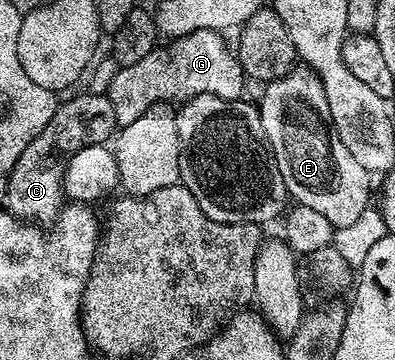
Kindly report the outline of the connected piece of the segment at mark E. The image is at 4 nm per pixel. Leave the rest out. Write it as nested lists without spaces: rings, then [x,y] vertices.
[[[295,66],[291,72],[285,74],[283,77],[277,77],[275,80],[270,80],[262,89],[263,101],[258,101],[257,107],[259,109],[259,117],[261,118],[261,126],[263,133],[267,139],[267,143],[271,146],[271,153],[275,156],[277,162],[277,170],[281,170],[281,178],[287,187],[288,197],[295,204],[304,204],[305,206],[313,206],[313,210],[320,211],[329,218],[329,222],[336,229],[350,226],[361,218],[361,214],[365,211],[373,200],[373,188],[371,192],[371,180],[373,180],[372,173],[365,170],[365,166],[361,166],[361,162],[357,162],[357,158],[353,158],[353,154],[349,154],[349,149],[345,146],[345,142],[341,142],[341,138],[335,135],[335,127],[333,126],[333,118],[329,114],[329,98],[325,98],[325,90],[323,84],[319,80],[318,74],[307,66]]]

